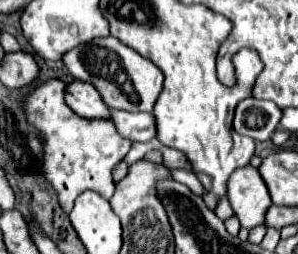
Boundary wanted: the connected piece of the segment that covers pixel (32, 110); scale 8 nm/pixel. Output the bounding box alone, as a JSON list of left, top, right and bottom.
[24,79,130,213]

